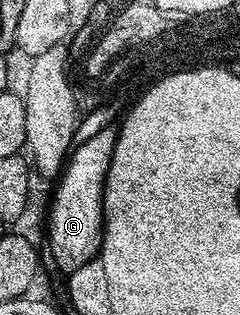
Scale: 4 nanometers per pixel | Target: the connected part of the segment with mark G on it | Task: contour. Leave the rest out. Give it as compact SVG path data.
M112 123L92 135L87 142L76 145L69 152L56 181L53 208L51 204L47 212L47 231L53 264L62 274L79 271L101 251L101 233L105 223L105 179L115 154L118 131L118 125Z

